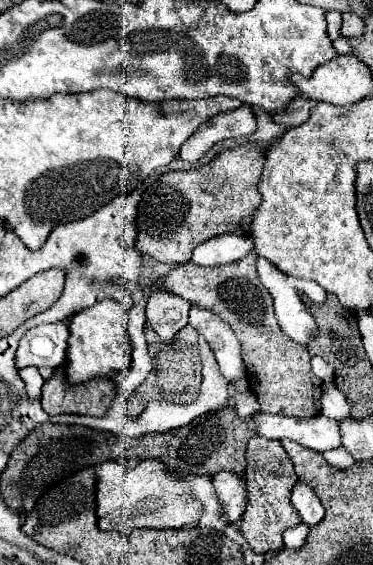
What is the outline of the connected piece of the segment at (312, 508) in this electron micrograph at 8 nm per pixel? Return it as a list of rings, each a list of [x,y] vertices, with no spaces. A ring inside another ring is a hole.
[[[297,483],[293,487],[293,495],[291,495],[291,503],[297,509],[301,521],[309,527],[315,527],[321,519],[323,519],[323,505],[317,501],[317,495],[313,493],[313,489],[309,489],[307,485]]]

